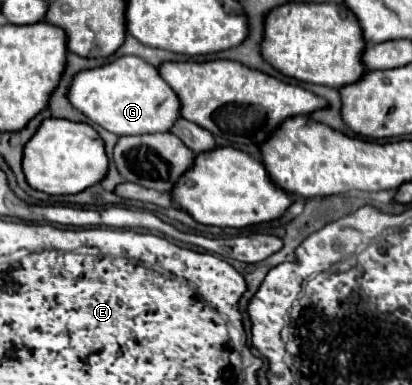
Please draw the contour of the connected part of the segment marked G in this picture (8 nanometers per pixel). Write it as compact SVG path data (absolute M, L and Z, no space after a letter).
M123 56L107 66L79 72L73 78L69 100L89 120L117 136L169 132L181 118L181 102L173 88L161 78L157 66L139 56Z

